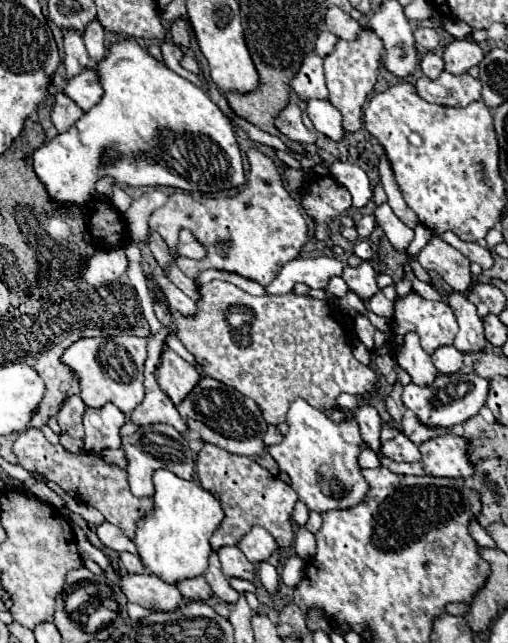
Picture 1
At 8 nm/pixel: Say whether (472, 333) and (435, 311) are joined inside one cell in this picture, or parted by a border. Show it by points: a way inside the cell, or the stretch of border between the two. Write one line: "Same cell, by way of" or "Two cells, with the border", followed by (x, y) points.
Two cells, with the border (445, 301), (452, 309), (459, 326), (453, 345)

